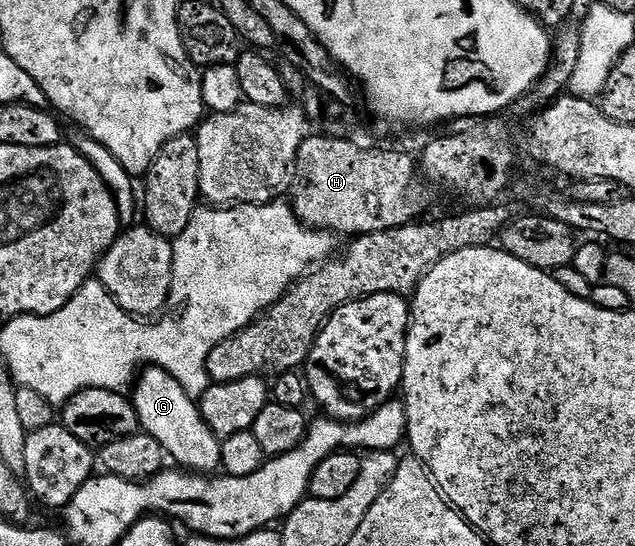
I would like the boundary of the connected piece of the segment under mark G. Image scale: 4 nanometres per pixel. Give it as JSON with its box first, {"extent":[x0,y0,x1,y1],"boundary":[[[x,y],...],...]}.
{"extent":[134,367,221,475],"boundary":[[[148,367],[135,378],[134,404],[140,420],[140,429],[148,433],[158,443],[162,443],[165,454],[172,457],[177,466],[201,475],[212,475],[221,468],[221,438],[213,433],[210,426],[200,414],[200,406],[195,400],[188,398],[188,393],[176,382],[173,374],[165,369]]]}

